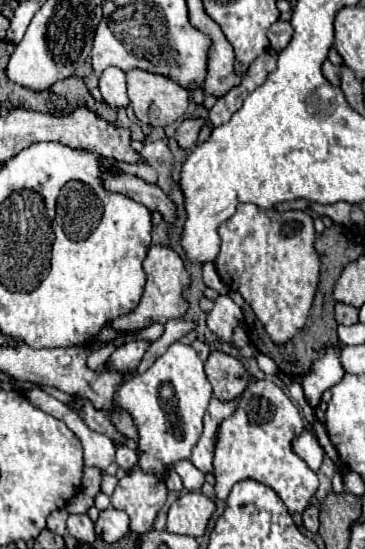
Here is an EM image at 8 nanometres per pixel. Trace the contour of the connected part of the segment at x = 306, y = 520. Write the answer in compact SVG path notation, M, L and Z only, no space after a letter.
M309 505L303 513L303 525L307 527L307 531L311 533L317 533L319 529L319 509L315 505Z

